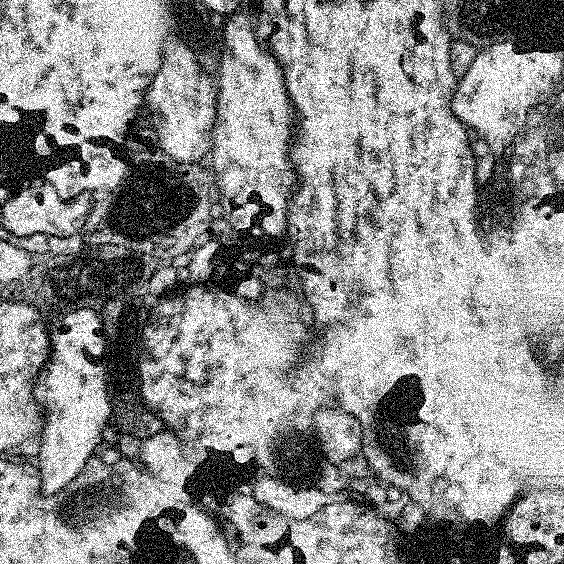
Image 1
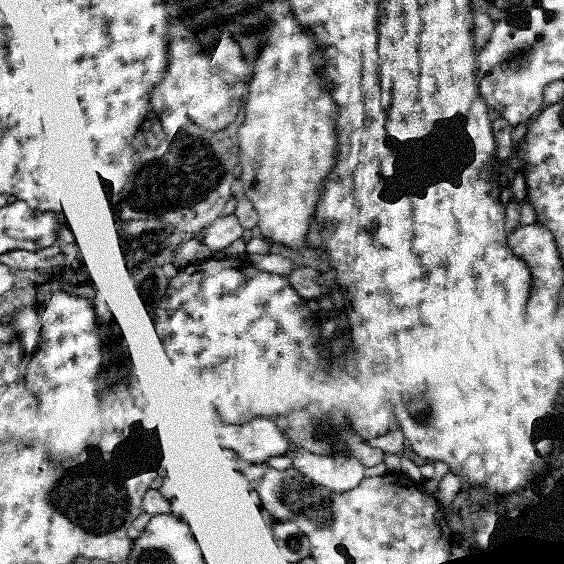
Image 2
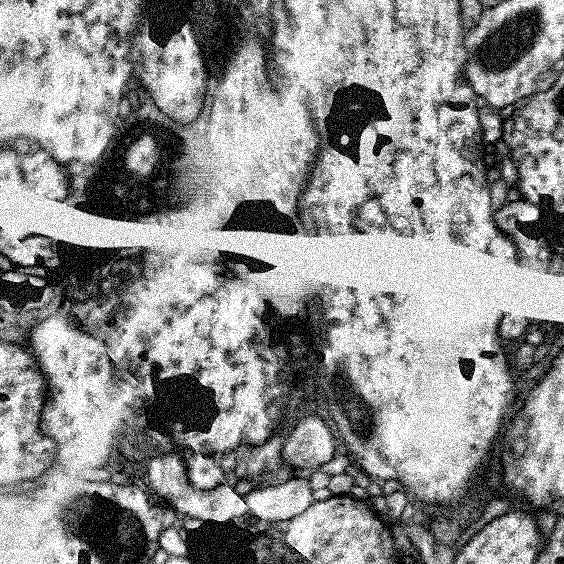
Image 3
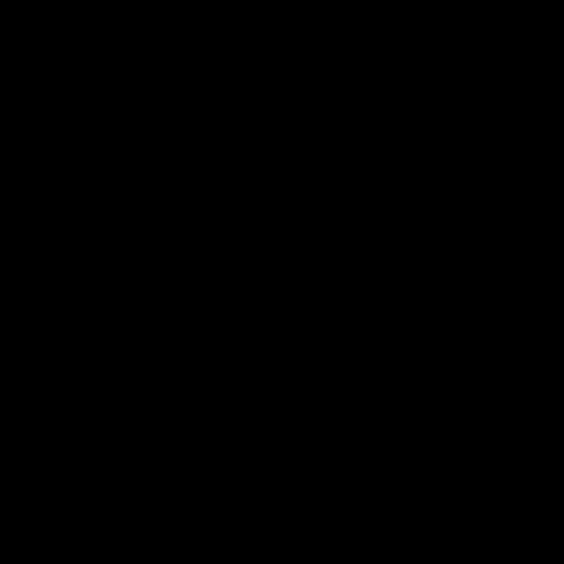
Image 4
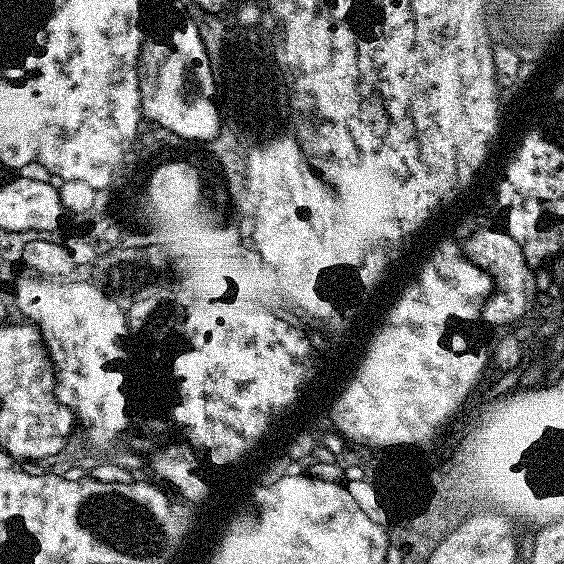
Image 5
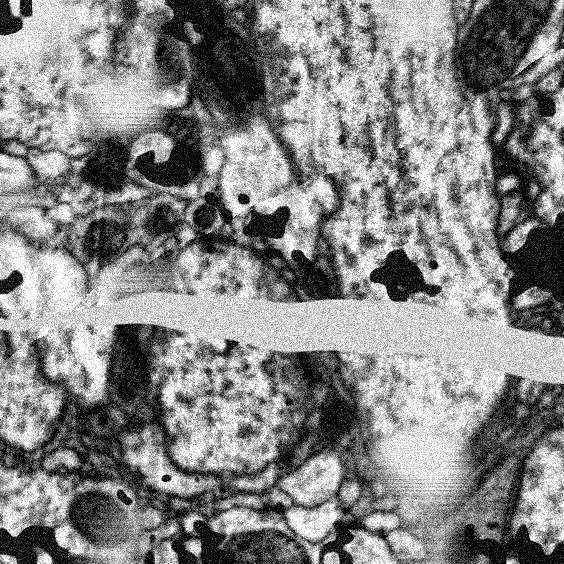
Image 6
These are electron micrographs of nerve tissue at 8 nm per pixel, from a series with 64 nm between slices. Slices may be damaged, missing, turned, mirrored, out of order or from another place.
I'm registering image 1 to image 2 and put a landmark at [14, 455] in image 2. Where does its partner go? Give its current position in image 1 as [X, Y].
[10, 469]

